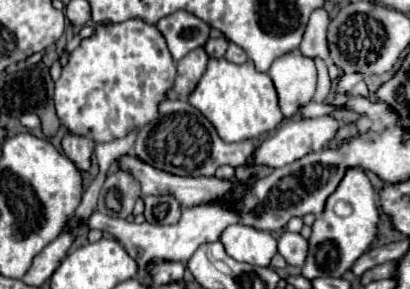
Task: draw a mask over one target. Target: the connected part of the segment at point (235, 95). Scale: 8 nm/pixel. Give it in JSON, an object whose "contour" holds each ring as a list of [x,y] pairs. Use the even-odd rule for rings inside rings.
{"contour":[[[211,57],[203,77],[189,95],[189,103],[213,123],[221,139],[227,143],[257,139],[261,133],[271,131],[283,119],[271,77],[267,73],[257,71],[253,61],[235,65],[227,59]]]}

